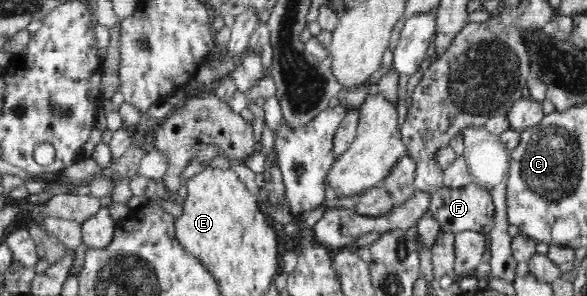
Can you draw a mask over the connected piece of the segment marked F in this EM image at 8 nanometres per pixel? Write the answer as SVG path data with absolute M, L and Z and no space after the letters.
M475 182L461 188L441 187L430 198L428 212L439 222L442 232L455 234L472 230L485 235L495 226L495 209L491 193L483 185Z

